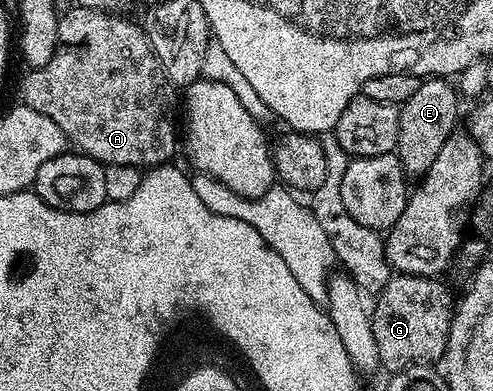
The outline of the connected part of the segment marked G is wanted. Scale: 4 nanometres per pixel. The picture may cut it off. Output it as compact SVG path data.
M393 274L383 290L375 296L371 308L375 342L379 345L381 368L389 374L399 373L413 364L432 365L445 355L455 311L455 296L449 293L444 279L432 276Z

